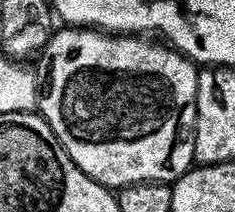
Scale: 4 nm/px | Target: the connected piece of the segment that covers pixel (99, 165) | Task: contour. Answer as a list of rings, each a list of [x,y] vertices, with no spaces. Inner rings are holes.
[[[92,26],[58,27],[43,52],[49,55],[49,77],[39,96],[39,112],[83,174],[104,188],[120,190],[130,184],[172,182],[194,167],[199,68],[182,52],[153,38],[110,34]]]

